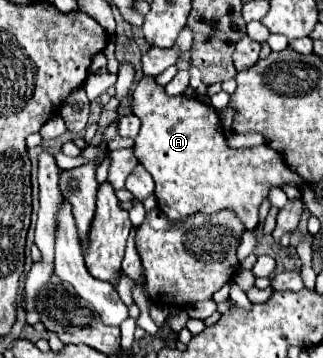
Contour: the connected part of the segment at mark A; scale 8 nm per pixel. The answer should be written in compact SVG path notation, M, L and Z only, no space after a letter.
M144 76L136 84L132 112L142 120L134 152L138 152L140 164L156 182L158 208L172 222L194 214L212 216L220 210L232 210L246 228L254 228L258 224L258 208L270 196L272 188L290 184L302 190L306 184L266 144L248 150L228 148L220 120L206 104L188 96L166 96L164 88L150 76Z

